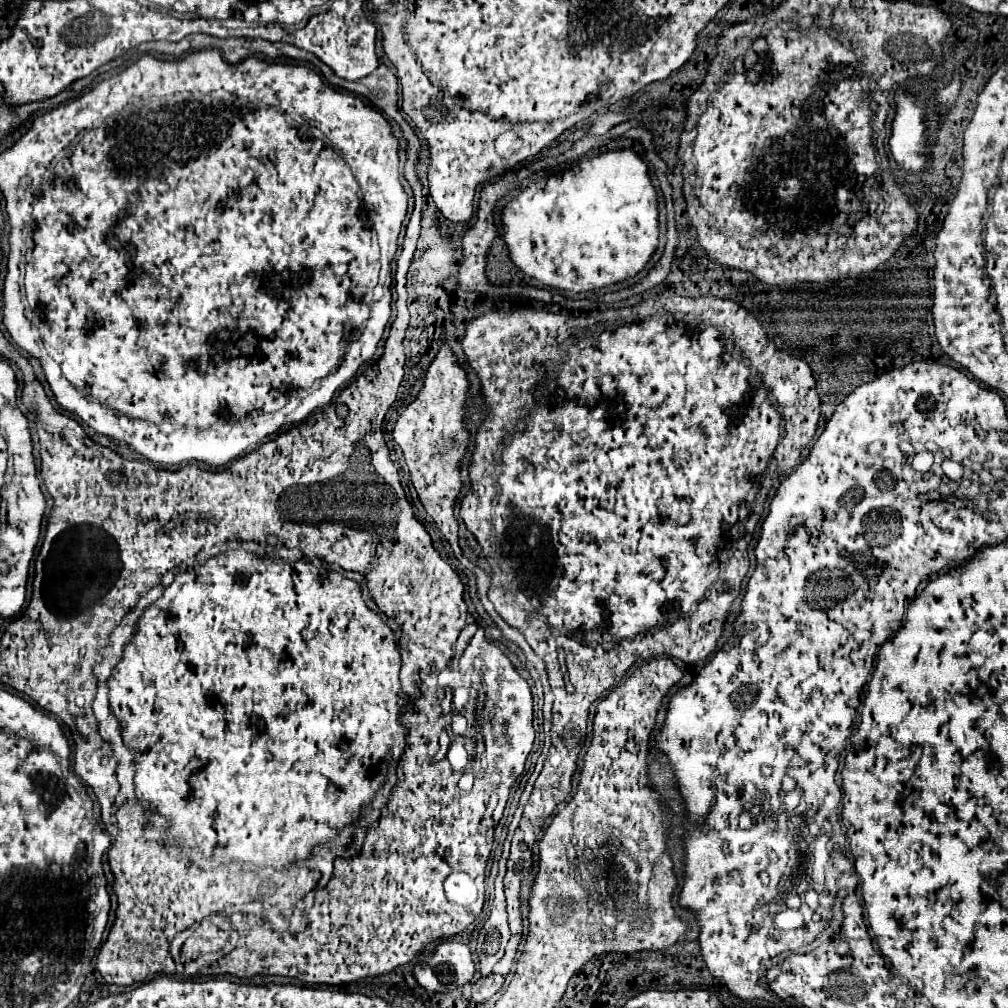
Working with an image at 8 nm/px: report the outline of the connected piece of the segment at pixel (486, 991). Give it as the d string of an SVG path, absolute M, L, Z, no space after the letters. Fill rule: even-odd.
M491 973L491 975L487 975L487 977L477 979L477 981L473 983L473 1001L483 1003L483 1001L491 999L491 997L501 989L503 981L505 981L505 979L503 979L501 975L497 975L497 973Z

